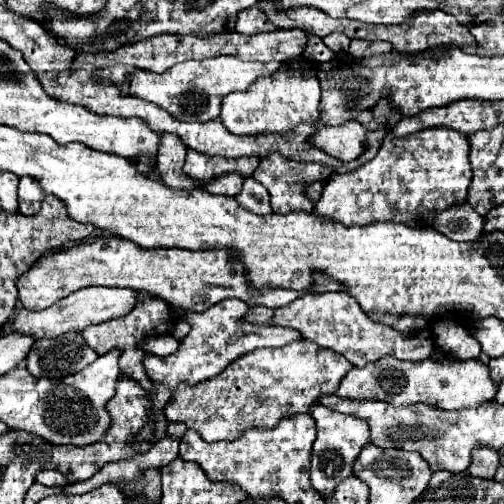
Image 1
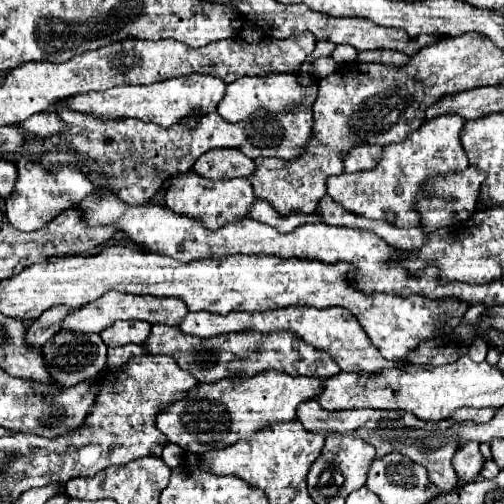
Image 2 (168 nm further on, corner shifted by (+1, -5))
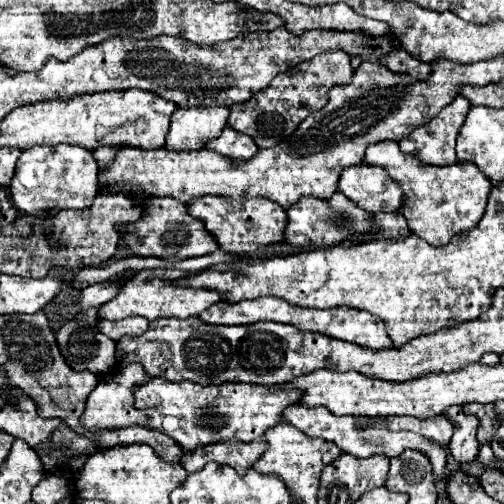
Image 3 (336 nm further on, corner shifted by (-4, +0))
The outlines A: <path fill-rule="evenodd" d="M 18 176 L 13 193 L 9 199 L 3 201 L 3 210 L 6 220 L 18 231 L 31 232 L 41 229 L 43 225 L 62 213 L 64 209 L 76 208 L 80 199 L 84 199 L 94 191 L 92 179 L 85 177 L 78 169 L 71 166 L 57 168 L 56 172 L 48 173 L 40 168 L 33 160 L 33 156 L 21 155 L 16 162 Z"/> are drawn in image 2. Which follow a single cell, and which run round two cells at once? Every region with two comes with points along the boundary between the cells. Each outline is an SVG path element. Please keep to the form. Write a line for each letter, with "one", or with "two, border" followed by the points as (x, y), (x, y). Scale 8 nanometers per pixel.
A: one

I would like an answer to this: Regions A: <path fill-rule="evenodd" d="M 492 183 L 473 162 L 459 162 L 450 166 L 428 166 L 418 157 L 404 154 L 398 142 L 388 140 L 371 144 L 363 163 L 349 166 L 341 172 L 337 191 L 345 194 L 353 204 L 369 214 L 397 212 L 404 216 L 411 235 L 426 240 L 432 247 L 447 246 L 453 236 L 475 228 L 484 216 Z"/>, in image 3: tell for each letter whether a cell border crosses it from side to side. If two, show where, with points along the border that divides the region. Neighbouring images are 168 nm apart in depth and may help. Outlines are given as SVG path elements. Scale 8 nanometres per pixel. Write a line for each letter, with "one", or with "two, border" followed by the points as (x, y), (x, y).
A: two, border (363, 163), (367, 162), (383, 167), (397, 183), (402, 192), (402, 200), (397, 211)

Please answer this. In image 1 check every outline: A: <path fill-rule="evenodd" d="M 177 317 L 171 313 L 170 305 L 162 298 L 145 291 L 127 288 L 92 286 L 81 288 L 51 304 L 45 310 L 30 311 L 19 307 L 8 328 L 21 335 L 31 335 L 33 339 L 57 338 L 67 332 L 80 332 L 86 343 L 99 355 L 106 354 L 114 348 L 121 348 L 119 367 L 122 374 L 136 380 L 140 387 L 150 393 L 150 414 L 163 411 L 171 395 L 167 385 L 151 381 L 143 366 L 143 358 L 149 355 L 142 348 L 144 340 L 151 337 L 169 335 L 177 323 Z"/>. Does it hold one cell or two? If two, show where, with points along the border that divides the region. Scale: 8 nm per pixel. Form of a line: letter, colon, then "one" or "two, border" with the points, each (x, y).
A: two, border (139, 291), (140, 299), (122, 317), (115, 317), (97, 324), (88, 325), (80, 332)

